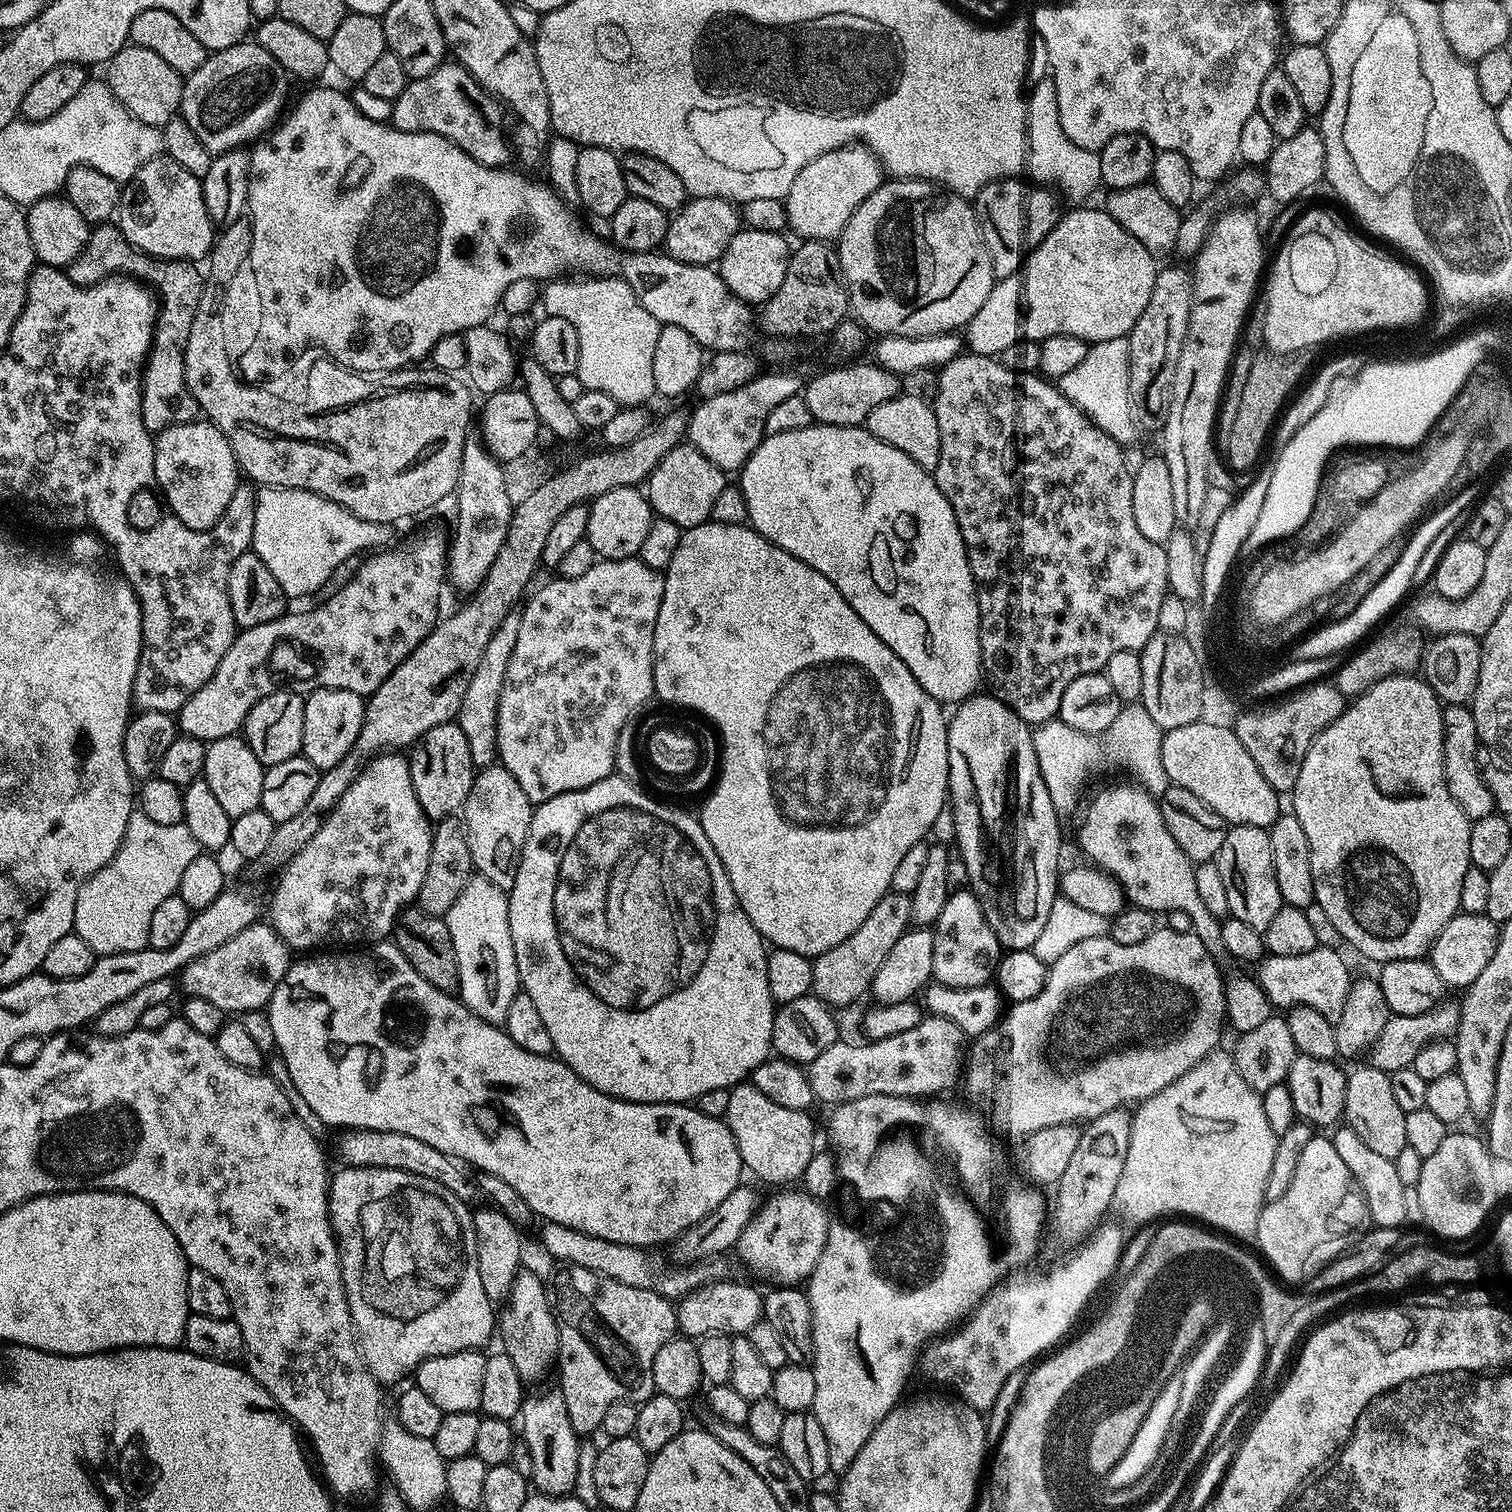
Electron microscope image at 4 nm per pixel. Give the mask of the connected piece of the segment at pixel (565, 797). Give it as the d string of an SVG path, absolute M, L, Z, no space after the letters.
M615 774L607 776L604 780L594 782L582 790L574 790L566 794L558 794L558 798L550 798L544 804L535 805L530 822L530 830L526 834L524 848L520 851L520 865L516 868L514 886L508 892L508 921L510 922L510 938L514 942L514 958L518 966L520 975L520 986L522 992L530 996L534 1002L535 1009L538 1010L539 1017L542 1018L543 1025L546 1026L547 1033L550 1034L552 1052L559 1059L564 1061L574 1074L578 1074L580 1080L585 1080L594 1090L598 1090L607 1096L613 1096L619 1100L629 1100L639 1104L682 1104L685 1102L696 1102L700 1095L707 1091L727 1088L729 1090L738 1084L745 1083L751 1077L752 1071L758 1066L762 1066L773 1055L772 1050L772 1031L774 1030L774 1018L776 1008L770 994L770 982L766 982L766 962L768 961L769 949L763 936L754 930L754 922L746 918L746 910L738 902L734 894L734 886L730 886L730 878L718 858L714 854L714 846L710 846L710 838L706 838L706 830L702 830L699 819L688 812L683 812L680 808L667 808L667 803L653 798L647 791L639 792L637 785L631 780L624 780Z

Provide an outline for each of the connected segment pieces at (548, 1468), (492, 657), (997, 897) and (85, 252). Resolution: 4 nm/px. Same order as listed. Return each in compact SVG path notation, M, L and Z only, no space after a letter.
M552 1390L547 1396L542 1396L538 1400L525 1399L522 1409L523 1420L522 1439L530 1450L532 1463L531 1487L541 1496L573 1495L577 1477L578 1452L582 1440L570 1426L569 1415L566 1414L566 1402L560 1391Z
M508 614L493 630L481 652L481 657L477 660L477 665L473 668L470 684L466 686L466 694L462 698L458 723L462 734L466 734L466 742L470 746L470 758L476 766L490 764L497 759L498 698L504 685L506 665L510 660L510 654L514 652L514 642L518 642L519 625L519 615Z
M973 694L967 700L961 700L955 705L953 714L948 720L948 800L953 812L955 847L962 854L966 863L968 884L979 900L987 924L994 930L995 937L1000 940L1001 949L1013 952L1023 952L1031 949L1034 938L1042 931L1046 917L1050 915L1050 906L1058 895L1058 881L1062 875L1060 868L1060 816L1058 806L1052 800L1050 790L1040 773L1040 756L1036 752L1036 743L1032 741L1033 729L1018 714L1012 711L1003 700L996 699L991 694Z
M101 222L89 231L84 248L67 269L69 278L75 284L99 284L113 274L139 274L153 289L160 288L158 296L162 301L162 307L158 312L152 351L144 367L142 392L142 422L146 430L153 434L174 424L185 424L201 415L200 404L188 389L184 361L190 326L194 322L194 314L198 314L198 302L202 298L206 283L201 269L199 272L196 268L199 267L195 263L186 260L165 262L163 259L153 258L133 248L115 223Z

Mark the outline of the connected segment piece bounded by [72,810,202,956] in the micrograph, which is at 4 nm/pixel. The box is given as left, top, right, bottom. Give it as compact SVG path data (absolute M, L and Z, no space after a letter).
M132 811L126 822L126 834L122 838L120 848L104 866L89 876L78 890L72 923L75 935L80 936L82 942L86 942L86 946L90 946L93 952L101 956L126 954L147 948L150 917L163 900L179 893L182 873L186 871L186 866L190 866L190 862L194 862L196 856L201 855L201 852L202 849L185 823L162 826L159 822L146 818L144 812Z

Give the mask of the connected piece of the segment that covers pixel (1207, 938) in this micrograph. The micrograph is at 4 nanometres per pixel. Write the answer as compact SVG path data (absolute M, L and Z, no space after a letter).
M1137 787L1118 788L1105 794L1096 804L1088 824L1092 829L1088 832L1088 852L1093 856L1095 863L1105 871L1109 871L1120 881L1123 891L1126 893L1133 905L1138 908L1148 908L1157 914L1167 914L1174 910L1186 910L1192 919L1192 927L1196 937L1206 946L1206 950L1216 959L1216 965L1220 968L1220 975L1224 978L1224 1014L1227 1023L1232 1024L1233 1033L1239 1034L1254 1030L1266 1018L1274 1015L1272 999L1266 994L1259 979L1255 975L1247 976L1241 965L1233 960L1224 949L1224 943L1220 937L1221 919L1210 914L1206 910L1202 898L1198 895L1198 886L1194 882L1196 865L1186 854L1182 854L1182 848L1170 838L1170 830L1166 830L1166 822L1160 813L1159 803L1149 793L1139 790Z

